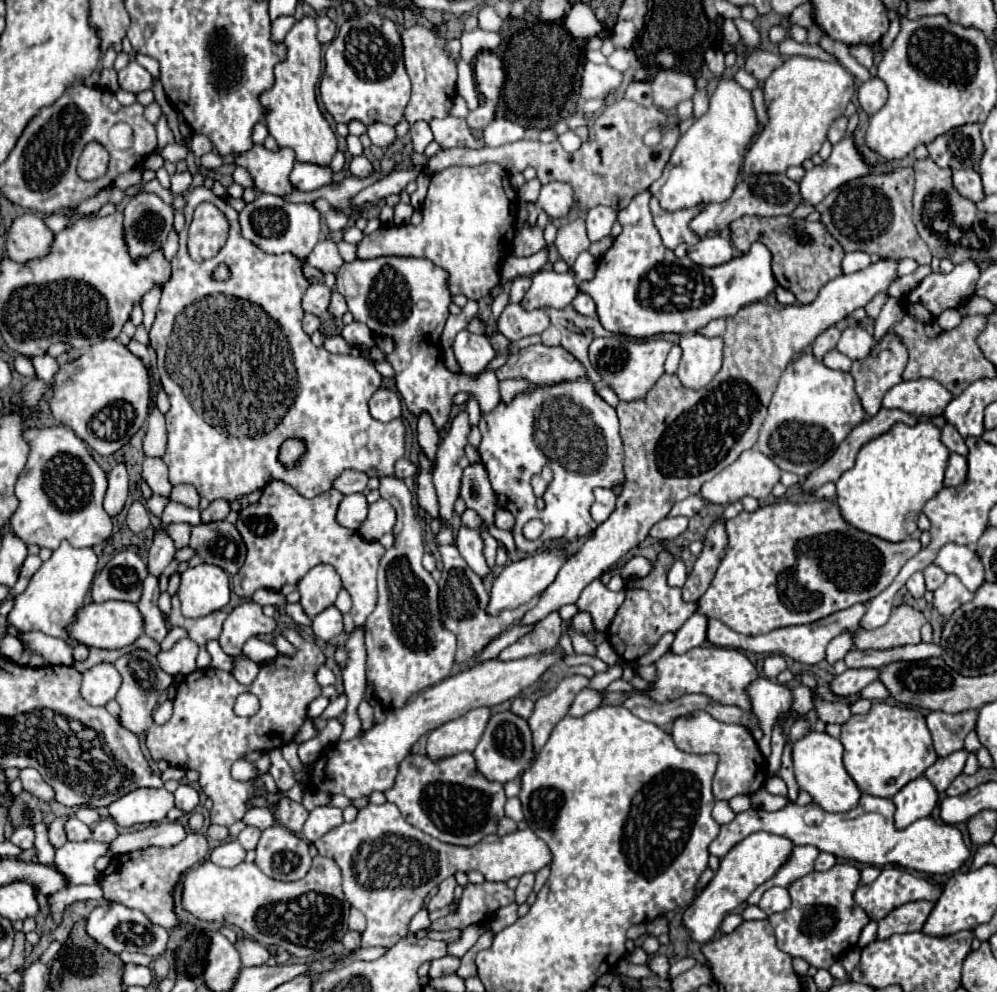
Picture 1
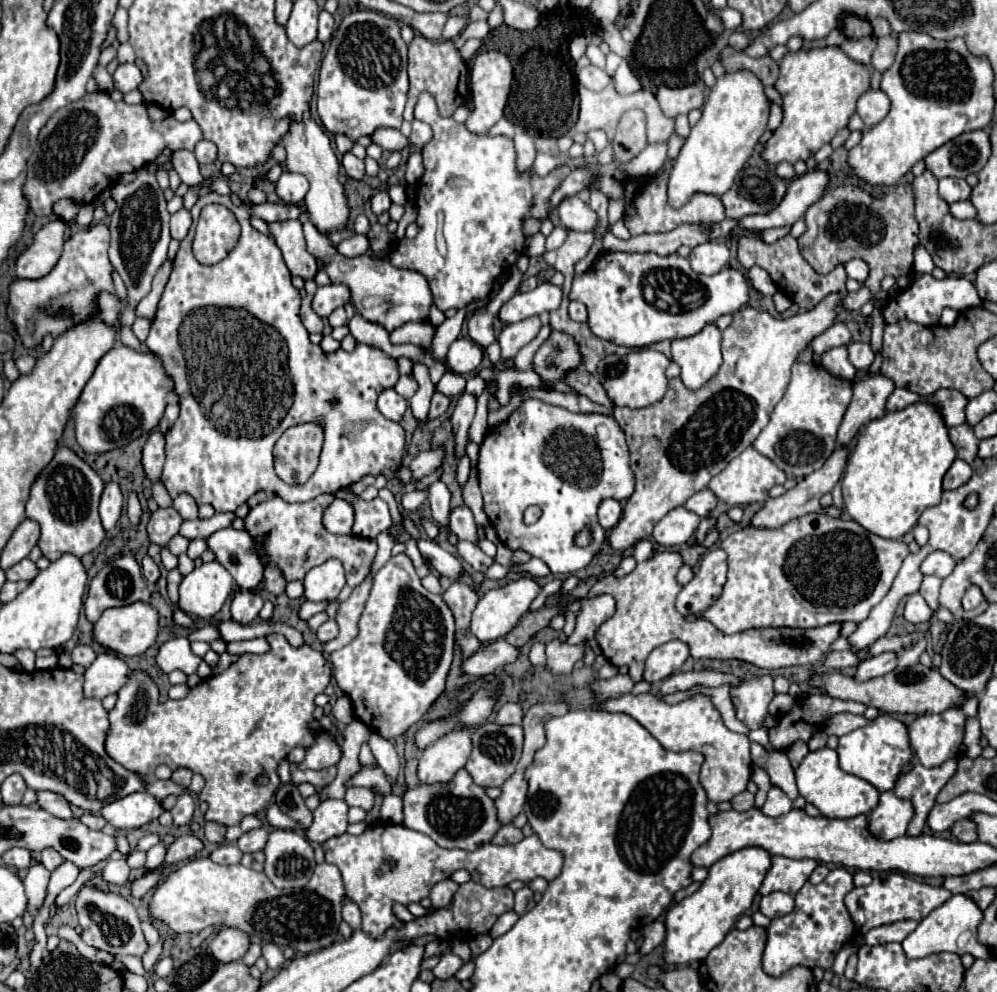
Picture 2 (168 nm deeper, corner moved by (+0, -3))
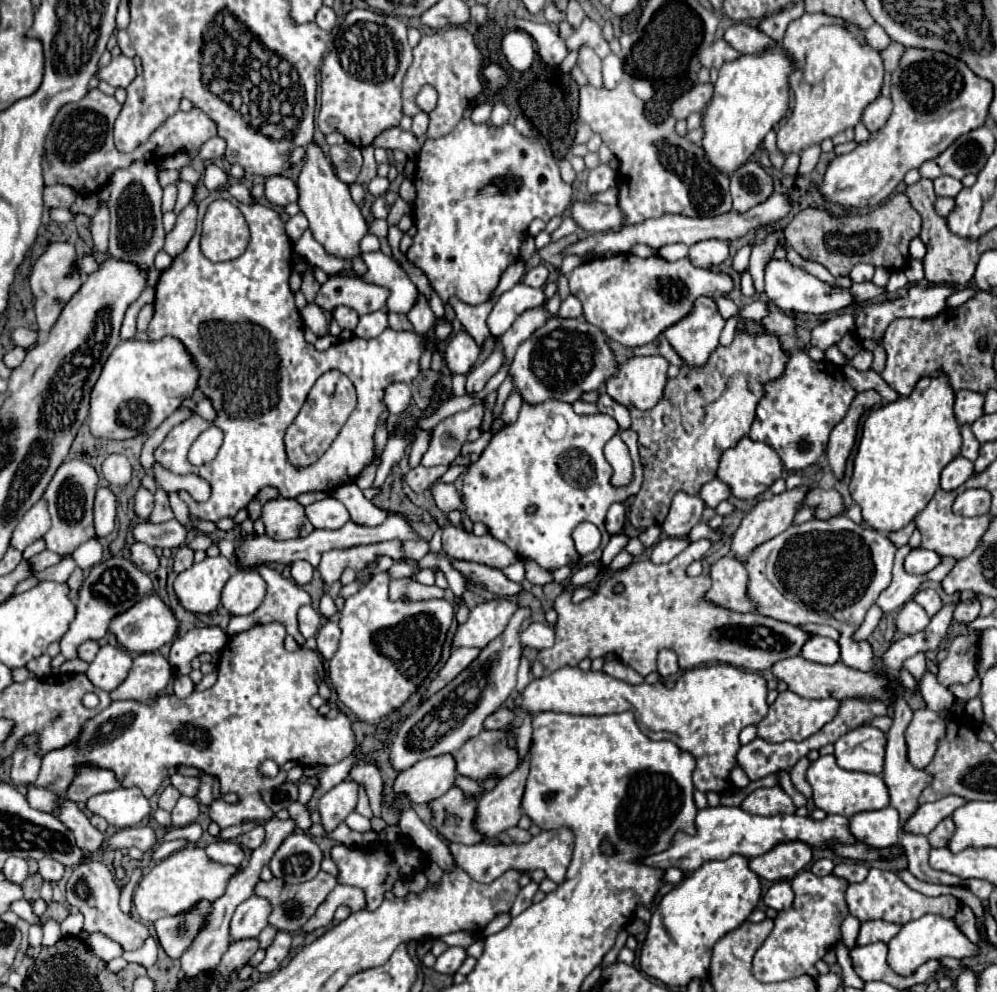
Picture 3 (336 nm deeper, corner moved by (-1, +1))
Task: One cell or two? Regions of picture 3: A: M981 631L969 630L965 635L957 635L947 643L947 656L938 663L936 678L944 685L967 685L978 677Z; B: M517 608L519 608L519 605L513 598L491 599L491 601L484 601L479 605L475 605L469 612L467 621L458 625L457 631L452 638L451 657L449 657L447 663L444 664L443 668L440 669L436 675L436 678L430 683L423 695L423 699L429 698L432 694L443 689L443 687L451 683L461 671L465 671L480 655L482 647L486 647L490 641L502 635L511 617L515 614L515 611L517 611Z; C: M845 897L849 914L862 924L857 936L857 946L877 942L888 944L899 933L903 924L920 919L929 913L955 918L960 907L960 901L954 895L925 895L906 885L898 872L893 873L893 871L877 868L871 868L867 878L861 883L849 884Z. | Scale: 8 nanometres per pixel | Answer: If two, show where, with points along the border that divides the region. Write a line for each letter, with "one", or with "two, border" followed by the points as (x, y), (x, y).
A: one
B: two, border (481, 648), (478, 646), (458, 646), (452, 650)
C: two, border (861, 923), (866, 920), (882, 919), (902, 924)

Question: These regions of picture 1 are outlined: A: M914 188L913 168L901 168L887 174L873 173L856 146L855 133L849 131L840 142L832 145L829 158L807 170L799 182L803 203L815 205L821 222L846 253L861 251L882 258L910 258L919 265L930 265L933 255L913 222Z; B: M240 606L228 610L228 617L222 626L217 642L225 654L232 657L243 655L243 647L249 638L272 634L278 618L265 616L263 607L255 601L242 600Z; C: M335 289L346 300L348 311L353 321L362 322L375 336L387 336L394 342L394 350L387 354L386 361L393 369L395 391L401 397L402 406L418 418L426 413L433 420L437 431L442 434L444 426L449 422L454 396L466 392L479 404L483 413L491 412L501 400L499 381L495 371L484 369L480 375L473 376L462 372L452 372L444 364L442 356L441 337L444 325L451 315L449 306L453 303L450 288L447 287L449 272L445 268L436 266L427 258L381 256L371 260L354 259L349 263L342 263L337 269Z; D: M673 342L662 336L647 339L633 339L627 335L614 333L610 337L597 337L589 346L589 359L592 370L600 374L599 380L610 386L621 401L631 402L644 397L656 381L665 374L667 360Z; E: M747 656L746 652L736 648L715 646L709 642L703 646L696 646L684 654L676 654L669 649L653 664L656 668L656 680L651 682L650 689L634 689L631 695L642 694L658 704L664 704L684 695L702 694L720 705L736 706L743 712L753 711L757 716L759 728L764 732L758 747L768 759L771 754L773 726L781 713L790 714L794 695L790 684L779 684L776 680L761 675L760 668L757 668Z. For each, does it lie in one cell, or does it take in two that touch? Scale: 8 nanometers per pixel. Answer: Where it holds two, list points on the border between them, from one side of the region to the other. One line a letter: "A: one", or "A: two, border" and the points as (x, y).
A: two, border (872, 173), (870, 172), (842, 183), (815, 205)
B: one
C: one
D: one
E: two, border (760, 674), (747, 688), (752, 710)

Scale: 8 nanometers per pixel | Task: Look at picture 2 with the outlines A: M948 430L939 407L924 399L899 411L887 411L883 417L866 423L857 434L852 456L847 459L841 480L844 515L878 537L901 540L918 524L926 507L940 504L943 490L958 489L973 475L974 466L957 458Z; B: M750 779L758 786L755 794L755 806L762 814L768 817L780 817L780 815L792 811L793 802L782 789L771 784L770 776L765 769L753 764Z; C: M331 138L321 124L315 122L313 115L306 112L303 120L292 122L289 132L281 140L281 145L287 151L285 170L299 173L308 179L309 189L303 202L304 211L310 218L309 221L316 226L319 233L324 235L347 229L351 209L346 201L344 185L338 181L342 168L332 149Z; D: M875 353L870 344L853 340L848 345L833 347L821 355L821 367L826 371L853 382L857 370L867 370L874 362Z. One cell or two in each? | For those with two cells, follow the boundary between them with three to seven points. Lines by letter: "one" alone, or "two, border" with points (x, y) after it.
A: two, border (957, 458), (942, 477), (941, 487), (943, 489)
B: two, border (773, 786), (766, 793), (765, 799), (758, 807)
C: one
D: two, border (847, 345), (849, 362), (856, 370)

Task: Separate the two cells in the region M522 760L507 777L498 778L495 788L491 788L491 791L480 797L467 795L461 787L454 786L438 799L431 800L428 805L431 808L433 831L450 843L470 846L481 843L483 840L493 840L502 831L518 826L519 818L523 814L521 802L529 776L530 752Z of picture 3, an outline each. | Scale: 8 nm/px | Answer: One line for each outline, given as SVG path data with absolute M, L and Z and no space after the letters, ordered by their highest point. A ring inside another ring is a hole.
M530 752L522 760L507 777L498 778L495 788L478 797L475 828L485 840L493 840L502 831L518 826L523 814L521 802L529 776Z
M454 786L428 805L431 808L433 831L450 843L470 846L485 840L475 828L478 797L467 795L461 787Z

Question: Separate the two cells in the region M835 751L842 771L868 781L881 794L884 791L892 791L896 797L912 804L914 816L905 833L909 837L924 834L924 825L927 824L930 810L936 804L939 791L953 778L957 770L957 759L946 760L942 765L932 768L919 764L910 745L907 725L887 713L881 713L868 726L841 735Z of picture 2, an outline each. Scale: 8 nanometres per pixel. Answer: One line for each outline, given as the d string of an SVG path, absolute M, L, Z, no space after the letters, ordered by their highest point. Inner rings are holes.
M881 713L868 726L841 735L835 751L842 771L868 781L881 794L894 788L898 775L910 770L911 759L915 758L907 725L887 713Z
M911 759L911 769L896 778L892 793L912 804L914 816L907 825L905 835L909 837L924 834L924 825L936 804L940 790L953 778L957 770L957 759L949 759L938 767L924 767L917 759Z

